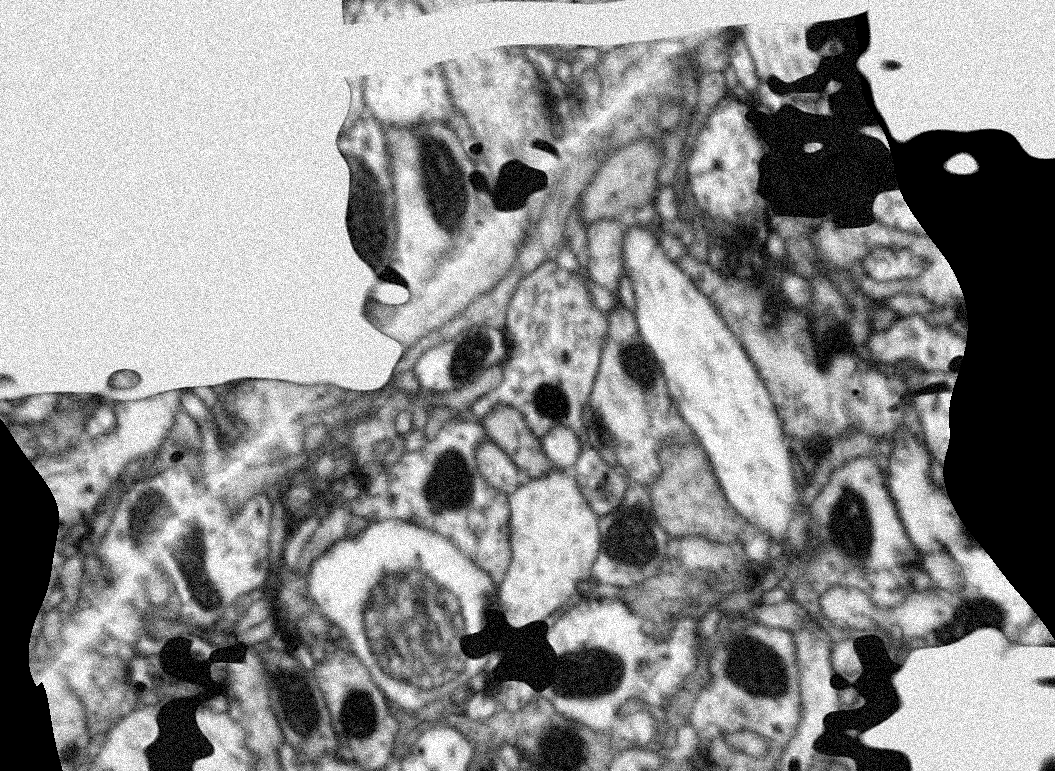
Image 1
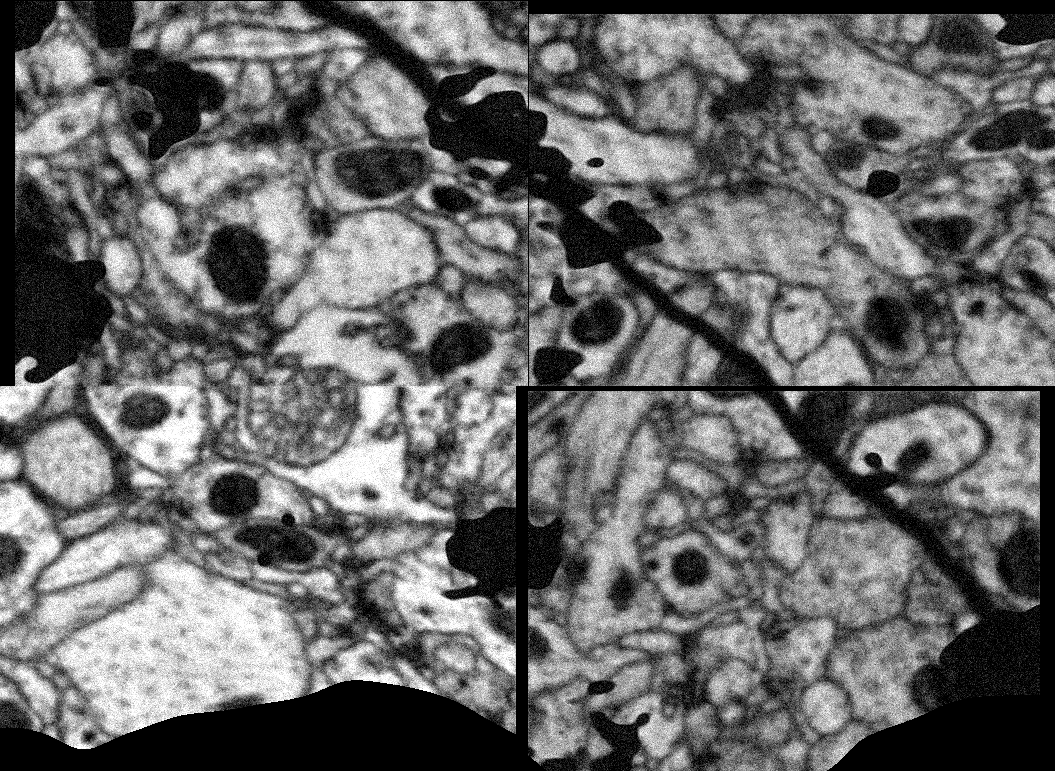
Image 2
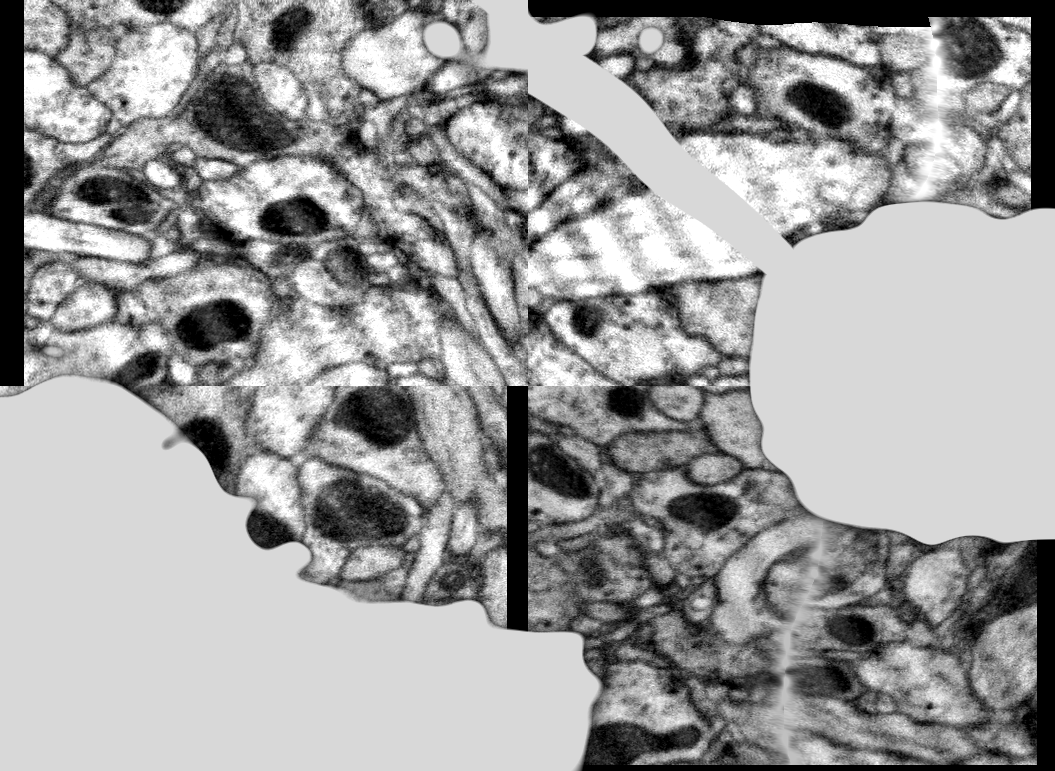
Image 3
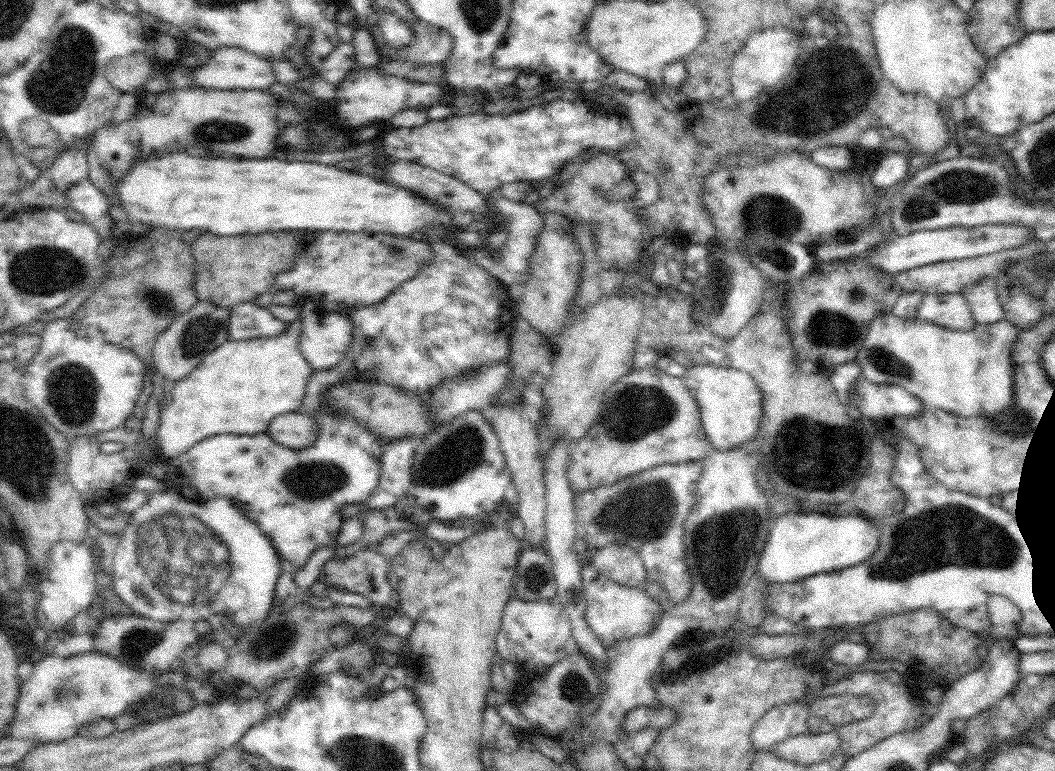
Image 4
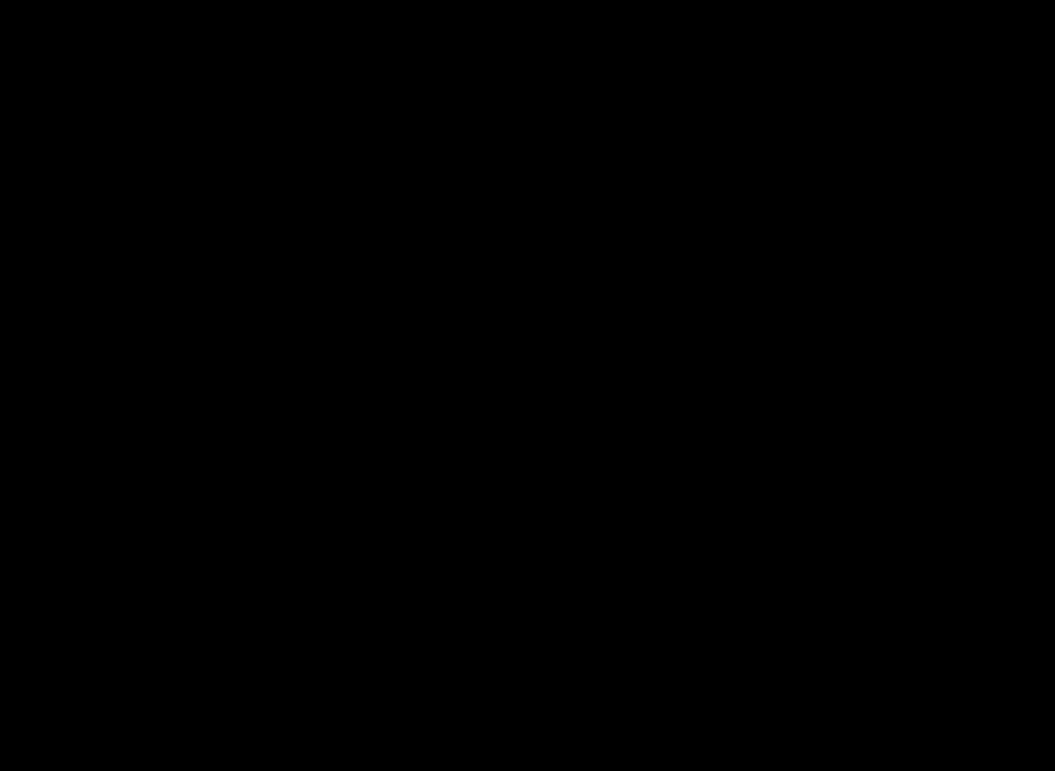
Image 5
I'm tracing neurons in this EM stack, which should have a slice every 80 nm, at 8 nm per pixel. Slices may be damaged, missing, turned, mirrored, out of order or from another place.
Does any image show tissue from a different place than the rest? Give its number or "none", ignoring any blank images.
none

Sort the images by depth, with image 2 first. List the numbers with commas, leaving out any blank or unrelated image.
2, 1, 3, 4

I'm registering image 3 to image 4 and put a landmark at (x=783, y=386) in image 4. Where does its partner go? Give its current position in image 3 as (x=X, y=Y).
(x=269, y=384)

